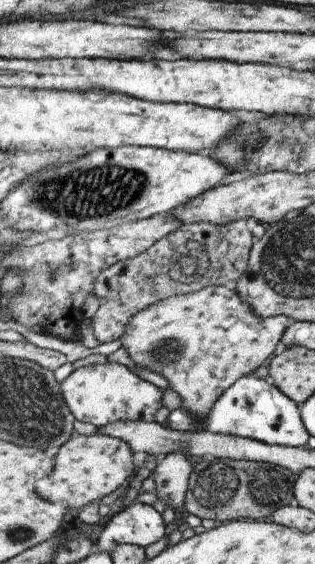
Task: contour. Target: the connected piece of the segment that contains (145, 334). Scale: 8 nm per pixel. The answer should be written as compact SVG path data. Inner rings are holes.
M208 286L194 293L167 297L138 311L128 321L120 343L137 367L146 367L170 381L171 389L180 397L182 411L204 419L228 387L232 387L241 377L253 373L274 355L284 331L294 322L294 319L285 315L256 315L246 301L240 301L233 286Z

